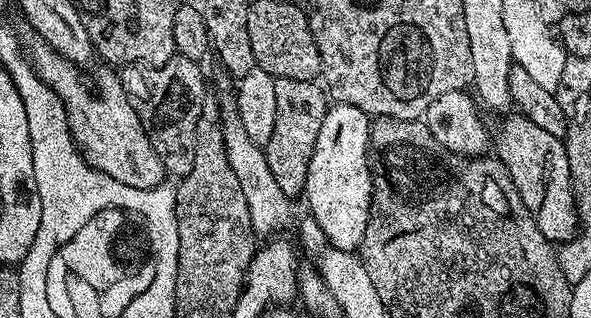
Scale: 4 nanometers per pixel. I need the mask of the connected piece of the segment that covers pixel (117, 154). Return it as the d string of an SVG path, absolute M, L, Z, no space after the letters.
M35 31L25 32L22 37L22 44L25 54L32 62L34 71L44 83L58 95L58 99L64 105L64 110L68 116L68 129L72 133L72 142L80 150L81 155L88 164L98 171L110 175L110 179L118 179L118 183L126 183L126 187L138 187L139 189L153 189L165 184L166 174L164 164L158 159L142 123L138 119L138 111L130 107L130 99L122 87L119 76L115 72L100 73L96 77L96 97L84 86L84 81L80 78L81 70L72 62L68 61L61 53L54 52L49 45L42 40Z

